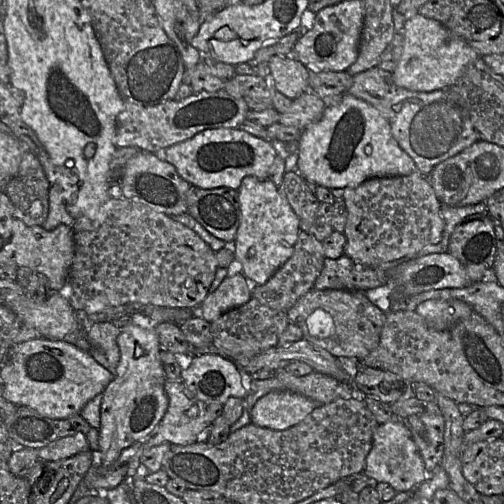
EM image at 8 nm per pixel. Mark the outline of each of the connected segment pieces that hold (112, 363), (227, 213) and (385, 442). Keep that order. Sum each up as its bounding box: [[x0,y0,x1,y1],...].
[[87,322,121,374],[187,185,241,244],[363,420,432,492]]

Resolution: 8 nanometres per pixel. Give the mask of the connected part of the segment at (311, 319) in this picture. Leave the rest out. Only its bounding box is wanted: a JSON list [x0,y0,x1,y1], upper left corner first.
[285,290,386,361]

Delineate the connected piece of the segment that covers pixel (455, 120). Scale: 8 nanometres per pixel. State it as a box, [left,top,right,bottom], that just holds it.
[347,67,481,177]

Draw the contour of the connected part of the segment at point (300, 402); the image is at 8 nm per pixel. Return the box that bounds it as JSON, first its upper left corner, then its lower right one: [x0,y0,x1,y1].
[251,391,318,431]

